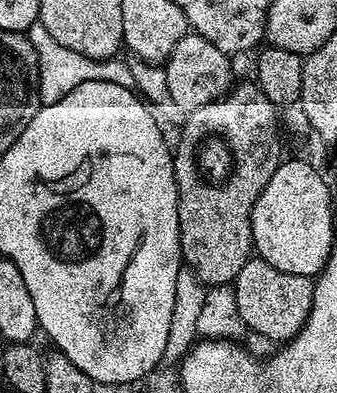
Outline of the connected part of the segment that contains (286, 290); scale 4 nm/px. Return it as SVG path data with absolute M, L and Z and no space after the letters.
M253 255L249 257L246 267L238 271L232 294L238 303L238 315L244 322L245 330L253 329L268 341L287 343L300 334L310 315L314 281L310 277L278 271L278 267L270 267L270 263L263 261L259 255Z

